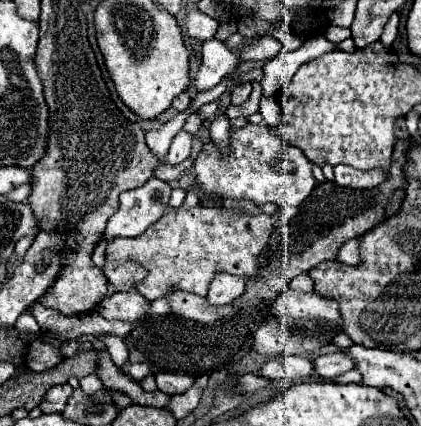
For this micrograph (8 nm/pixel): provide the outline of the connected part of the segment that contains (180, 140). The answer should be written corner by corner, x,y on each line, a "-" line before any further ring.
178,131
178,135
172,139
172,145
164,157
166,165
180,165
182,161
186,161
190,157
190,149
192,149
192,135

